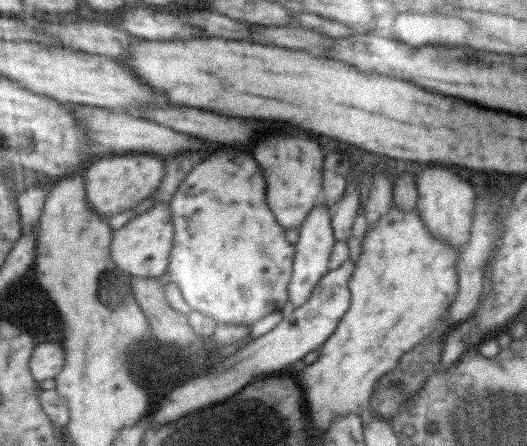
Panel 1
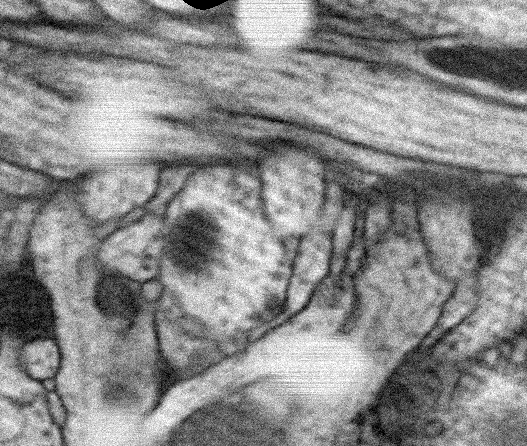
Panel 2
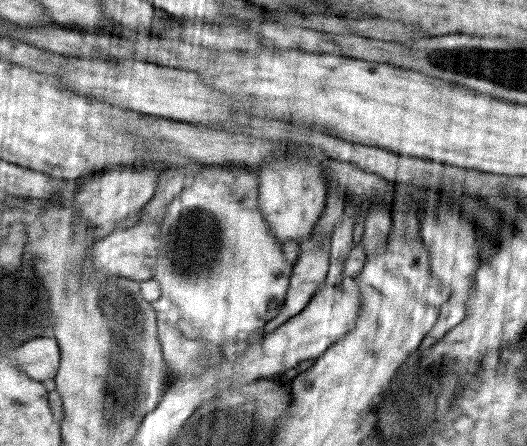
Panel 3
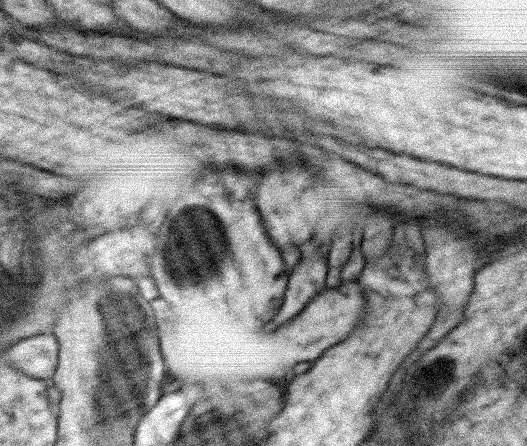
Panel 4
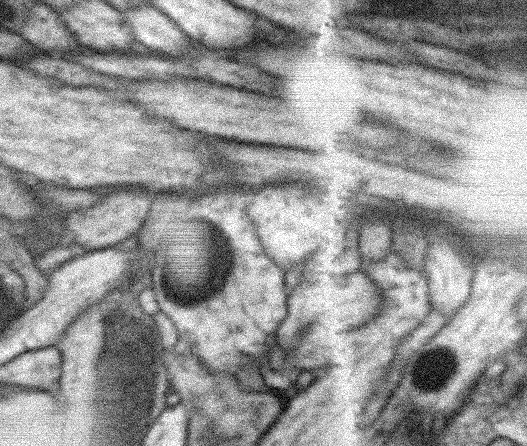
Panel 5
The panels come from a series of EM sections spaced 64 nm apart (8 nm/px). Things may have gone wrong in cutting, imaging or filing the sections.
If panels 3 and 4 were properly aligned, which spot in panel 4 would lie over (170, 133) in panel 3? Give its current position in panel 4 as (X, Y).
(171, 132)

